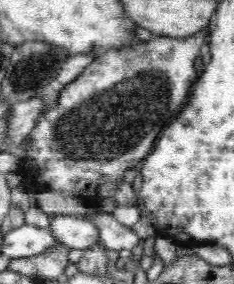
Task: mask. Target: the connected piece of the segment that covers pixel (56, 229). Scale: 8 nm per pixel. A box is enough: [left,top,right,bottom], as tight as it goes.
[50,215,99,249]

